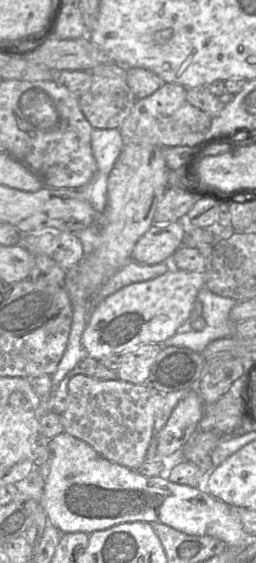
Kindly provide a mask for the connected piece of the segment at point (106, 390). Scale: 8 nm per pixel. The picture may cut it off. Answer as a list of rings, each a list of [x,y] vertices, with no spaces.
[[[76,375],[69,382],[68,407],[61,414],[64,431],[89,444],[104,458],[136,468],[144,463],[163,394],[145,384]]]

